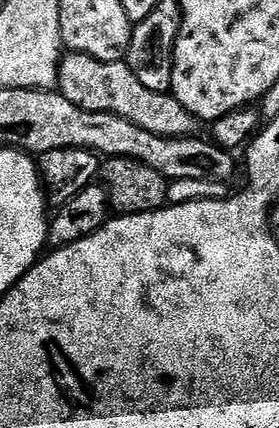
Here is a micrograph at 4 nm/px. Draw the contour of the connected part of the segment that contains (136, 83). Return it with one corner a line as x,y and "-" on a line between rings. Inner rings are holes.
65,53
56,69
56,86
70,104
78,104
78,108
86,112
110,112
122,116
122,120
130,120
130,124
138,124
138,128
146,128
146,132
167,138
186,138
197,133
196,117
186,112
171,92
163,94
147,90
142,80
134,76
127,61
99,62
85,54

